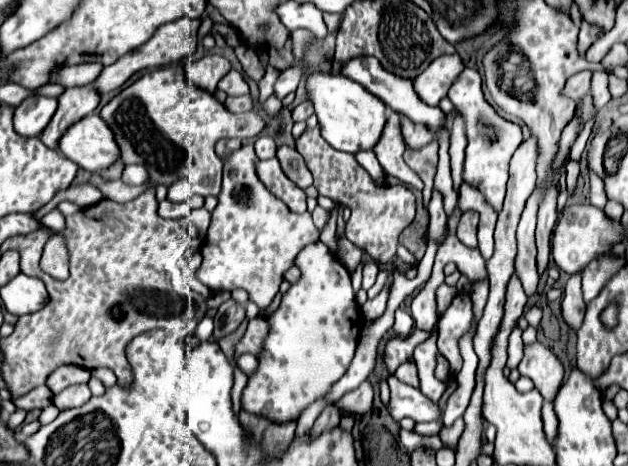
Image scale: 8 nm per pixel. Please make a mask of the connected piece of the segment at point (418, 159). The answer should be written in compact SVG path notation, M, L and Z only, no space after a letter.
M431 141L429 145L425 145L419 151L405 153L405 161L409 167L413 167L413 171L419 173L419 177L423 177L423 183L425 183L423 201L425 201L425 205L429 205L429 199L433 193L433 175L435 175L435 167L437 167L437 141Z

